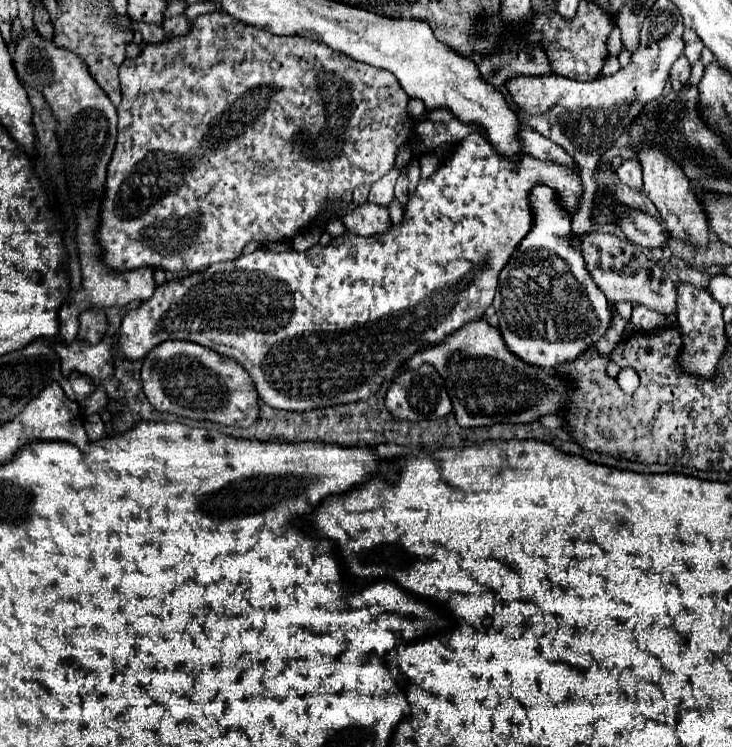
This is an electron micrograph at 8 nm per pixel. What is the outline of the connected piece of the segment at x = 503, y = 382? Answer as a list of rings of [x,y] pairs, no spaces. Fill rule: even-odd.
[[[484,318],[466,322],[462,330],[456,330],[442,344],[428,346],[414,354],[406,362],[404,370],[414,370],[422,362],[432,364],[438,374],[450,384],[450,398],[456,414],[456,422],[464,428],[492,426],[500,422],[526,424],[544,414],[560,414],[570,382],[556,376],[550,370],[530,366],[508,352],[498,328],[490,326]]]

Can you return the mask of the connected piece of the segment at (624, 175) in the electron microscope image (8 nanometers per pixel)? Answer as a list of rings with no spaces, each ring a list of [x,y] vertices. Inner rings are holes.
[[[624,160],[622,166],[616,170],[618,178],[634,190],[642,190],[642,170],[636,160]]]

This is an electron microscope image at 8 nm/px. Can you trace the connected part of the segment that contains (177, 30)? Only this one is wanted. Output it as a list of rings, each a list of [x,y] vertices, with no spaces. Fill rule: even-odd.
[[[172,16],[168,20],[164,20],[164,30],[168,36],[176,36],[176,34],[188,34],[190,32],[190,20],[186,16]]]

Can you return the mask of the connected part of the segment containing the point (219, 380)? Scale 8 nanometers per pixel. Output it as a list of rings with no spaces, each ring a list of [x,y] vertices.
[[[162,342],[142,366],[144,394],[158,412],[172,412],[194,420],[248,428],[260,418],[260,400],[250,374],[234,360],[194,342]]]

